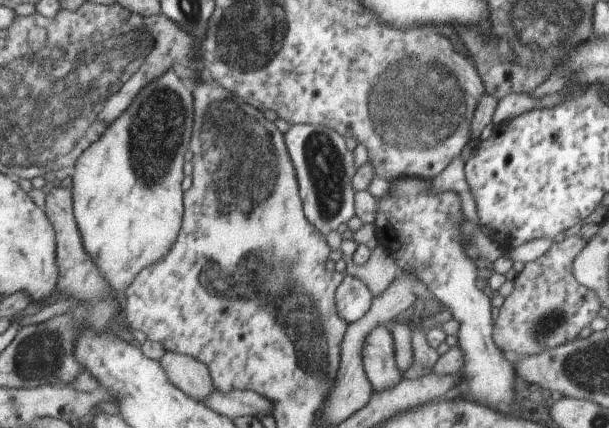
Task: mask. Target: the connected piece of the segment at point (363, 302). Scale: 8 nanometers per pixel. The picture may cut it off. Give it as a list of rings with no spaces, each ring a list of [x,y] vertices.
[[[342,274],[342,282],[336,289],[335,303],[339,317],[348,324],[357,321],[368,311],[373,297],[357,278]]]

